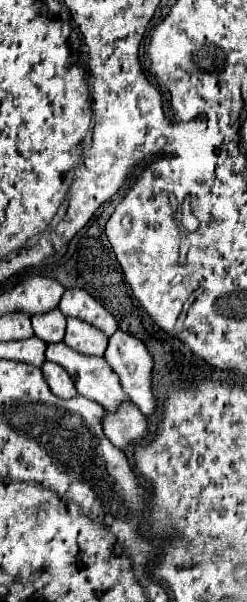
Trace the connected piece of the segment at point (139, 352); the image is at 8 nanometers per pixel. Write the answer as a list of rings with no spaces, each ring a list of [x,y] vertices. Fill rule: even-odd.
[[[119,329],[109,337],[105,361],[119,375],[123,391],[141,409],[141,413],[145,417],[153,415],[157,409],[157,399],[153,395],[151,383],[153,359],[145,345],[137,337]]]

